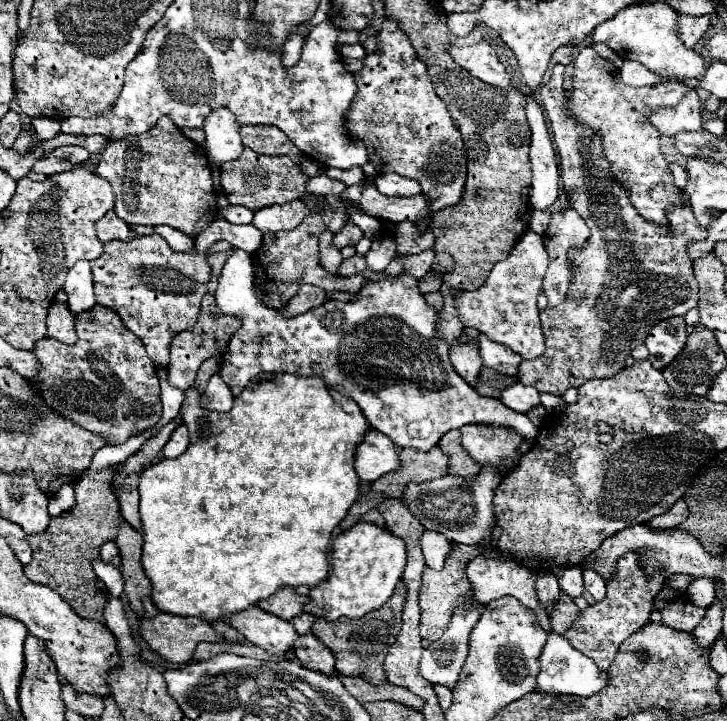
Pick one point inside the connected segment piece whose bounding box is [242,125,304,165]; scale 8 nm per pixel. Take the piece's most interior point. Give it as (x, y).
(268, 140)

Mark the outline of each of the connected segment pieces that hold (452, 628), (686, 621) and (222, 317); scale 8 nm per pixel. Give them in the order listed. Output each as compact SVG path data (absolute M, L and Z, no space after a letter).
M462 595L458 599L458 611L452 615L444 635L434 641L428 649L424 649L424 655L422 655L422 663L420 663L420 675L430 681L432 685L444 685L448 689L454 689L456 683L458 683L458 677L460 677L460 671L464 667L464 661L468 657L468 639L470 639L470 631L474 629L474 625L478 623L480 615L484 611L484 605L478 603L474 597L468 597L468 595Z
M686 595L668 603L668 607L662 611L664 625L678 629L678 631L692 631L702 619L704 619L704 609L692 605L686 599Z
M212 276L208 283L208 293L206 293L206 297L202 301L198 323L194 325L194 329L182 331L179 335L176 334L172 339L172 343L170 343L170 365L168 365L170 383L174 383L176 387L180 387L184 391L192 387L198 367L210 357L220 357L224 353L224 347L228 347L230 337L242 327L238 317L218 311L216 301L214 301L217 286L218 278Z

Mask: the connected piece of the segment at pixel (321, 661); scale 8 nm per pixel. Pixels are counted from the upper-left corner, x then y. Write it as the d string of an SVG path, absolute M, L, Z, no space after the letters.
M312 631L306 633L306 635L300 635L294 641L294 653L296 653L300 665L304 665L304 667L320 671L324 675L334 673L334 655L332 655L332 651L328 651L328 647L318 637L314 637Z

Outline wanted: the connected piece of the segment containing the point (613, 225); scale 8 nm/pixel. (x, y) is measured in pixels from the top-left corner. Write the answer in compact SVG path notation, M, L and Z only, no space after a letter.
M556 65L550 83L540 89L542 107L546 117L550 119L554 143L560 155L560 175L562 175L562 189L566 193L568 203L572 209L588 221L590 237L584 247L576 247L568 253L568 259L574 267L572 281L566 293L566 299L556 307L546 307L540 311L542 333L546 341L546 351L540 359L522 361L518 369L518 381L524 385L532 385L538 391L562 395L570 387L580 387L584 381L592 377L608 377L624 369L624 359L630 351L644 343L652 325L660 319L668 319L674 315L686 315L688 309L696 307L698 303L698 283L692 273L692 259L688 257L688 243L706 239L708 233L696 227L694 215L688 205L684 207L668 207L666 209L666 225L652 223L644 219L636 207L630 203L628 191L612 173L612 163L608 163L604 155L602 137L592 131L586 123L576 121L570 115L570 105L566 101L566 93L562 89L564 65Z

